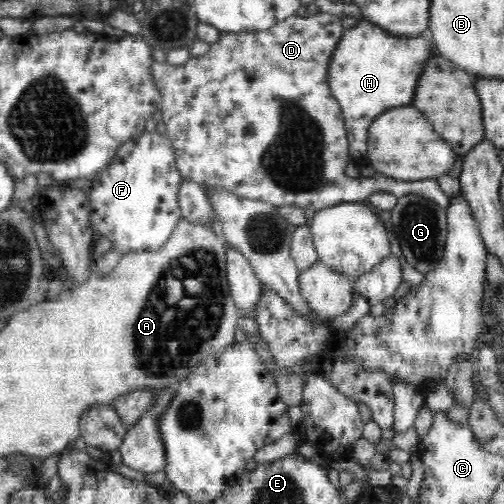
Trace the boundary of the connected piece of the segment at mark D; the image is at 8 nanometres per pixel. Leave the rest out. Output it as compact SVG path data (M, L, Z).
M321 13L312 16L292 15L284 22L277 23L269 27L268 30L244 31L243 33L222 33L220 38L210 43L209 51L203 56L190 57L183 65L171 65L165 62L154 62L151 66L151 75L154 78L156 88L159 90L158 109L162 113L163 122L166 125L166 138L172 143L174 149L175 163L181 178L193 180L196 184L212 190L212 188L223 188L236 196L263 200L276 206L297 206L298 208L312 208L314 212L328 208L340 202L364 201L370 194L382 191L391 192L394 196L401 197L405 194L417 194L421 197L428 197L436 202L436 205L447 209L450 197L447 196L438 185L436 178L424 178L424 180L414 180L414 182L404 182L388 178L384 174L375 174L373 177L366 178L360 176L357 180L348 178L344 175L344 169L350 161L349 140L345 129L343 111L339 102L331 95L331 87L328 84L328 67L332 53L339 45L345 29L342 27L341 18L330 13Z

